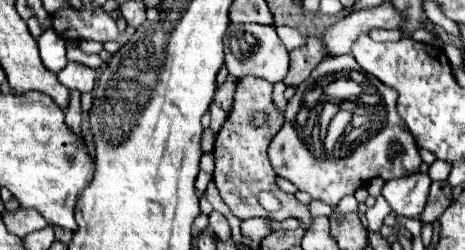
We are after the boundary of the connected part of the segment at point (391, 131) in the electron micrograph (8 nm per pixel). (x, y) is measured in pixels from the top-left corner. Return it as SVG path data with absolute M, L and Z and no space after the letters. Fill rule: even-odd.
M350 54L324 58L314 68L312 76L302 86L298 86L294 98L288 100L286 122L280 128L280 132L272 138L270 148L268 148L270 164L274 166L278 176L290 180L298 190L308 192L314 200L322 200L332 208L344 196L354 194L358 188L366 186L374 178L382 178L384 182L388 182L392 178L402 178L402 176L418 172L418 168L422 164L414 136L410 136L410 130L406 128L406 124L402 124L402 118L396 112L398 94L394 92L394 88L390 88L386 84L376 86L380 90L380 98L384 98L384 104L386 104L384 110L368 110L368 112L378 112L378 114L362 114L362 124L356 128L348 126L332 150L324 148L324 130L302 130L296 124L296 114L302 108L304 92L310 90L318 78L336 74L342 70L362 72L362 68L358 68L358 62Z

